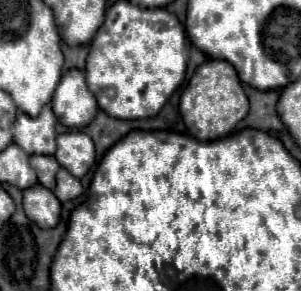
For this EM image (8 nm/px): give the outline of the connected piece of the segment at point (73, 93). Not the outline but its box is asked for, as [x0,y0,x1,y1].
[52,68,98,128]

